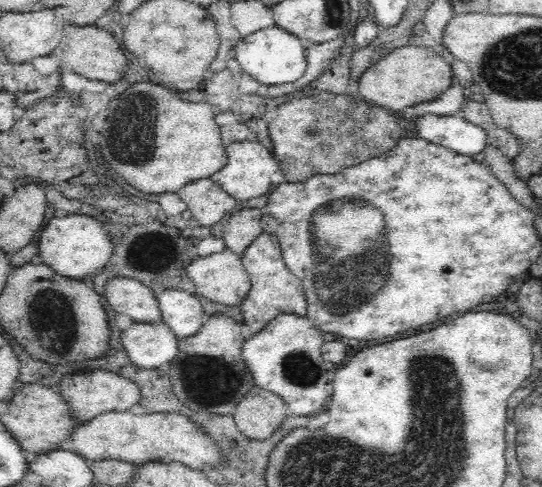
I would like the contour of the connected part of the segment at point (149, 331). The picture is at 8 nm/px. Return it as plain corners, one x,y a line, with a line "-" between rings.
160,322
154,324
133,323
128,330
122,332
121,341
134,366
150,369
168,366
178,354
180,340
167,324

